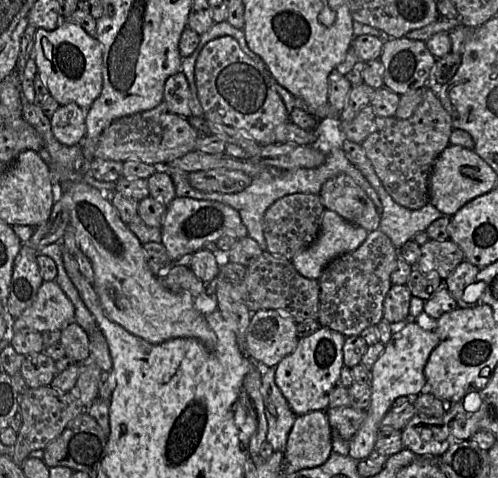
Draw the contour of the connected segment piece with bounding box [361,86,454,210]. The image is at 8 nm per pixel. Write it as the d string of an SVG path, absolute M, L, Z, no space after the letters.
M428 86L421 103L407 119L377 117L372 131L361 143L385 190L399 205L418 210L430 202L430 175L435 161L450 145L451 116L437 96L437 87Z

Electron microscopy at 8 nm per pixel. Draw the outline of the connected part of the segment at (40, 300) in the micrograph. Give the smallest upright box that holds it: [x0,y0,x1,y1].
[13,280,75,332]

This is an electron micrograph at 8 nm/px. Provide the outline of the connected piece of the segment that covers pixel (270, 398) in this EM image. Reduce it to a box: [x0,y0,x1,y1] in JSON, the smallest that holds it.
[261,366,297,453]

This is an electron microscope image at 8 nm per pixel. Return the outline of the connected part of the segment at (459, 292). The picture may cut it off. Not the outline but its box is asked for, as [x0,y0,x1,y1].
[445,261,481,308]

